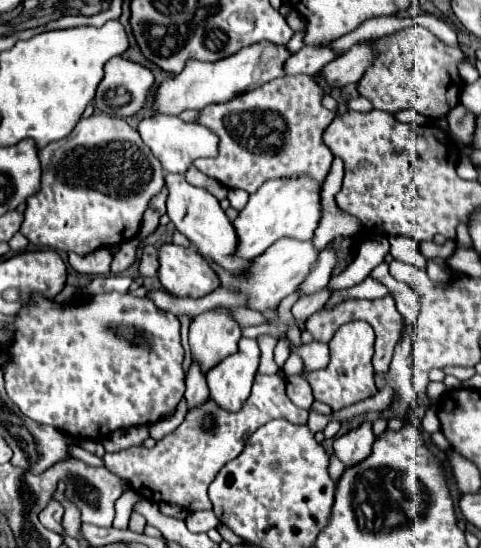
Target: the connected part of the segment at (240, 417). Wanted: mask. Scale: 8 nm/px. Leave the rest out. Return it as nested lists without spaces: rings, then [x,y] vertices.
[[[258,373],[252,385],[252,393],[242,403],[240,411],[230,413],[208,399],[206,403],[188,409],[184,423],[174,433],[160,439],[152,449],[140,445],[118,453],[106,453],[104,465],[108,471],[130,483],[130,489],[134,489],[144,499],[150,499],[154,503],[178,503],[188,511],[212,509],[212,503],[208,499],[208,485],[228,461],[236,459],[242,453],[250,433],[272,419],[306,423],[308,411],[296,407],[290,401],[286,395],[284,379],[278,375]]]

